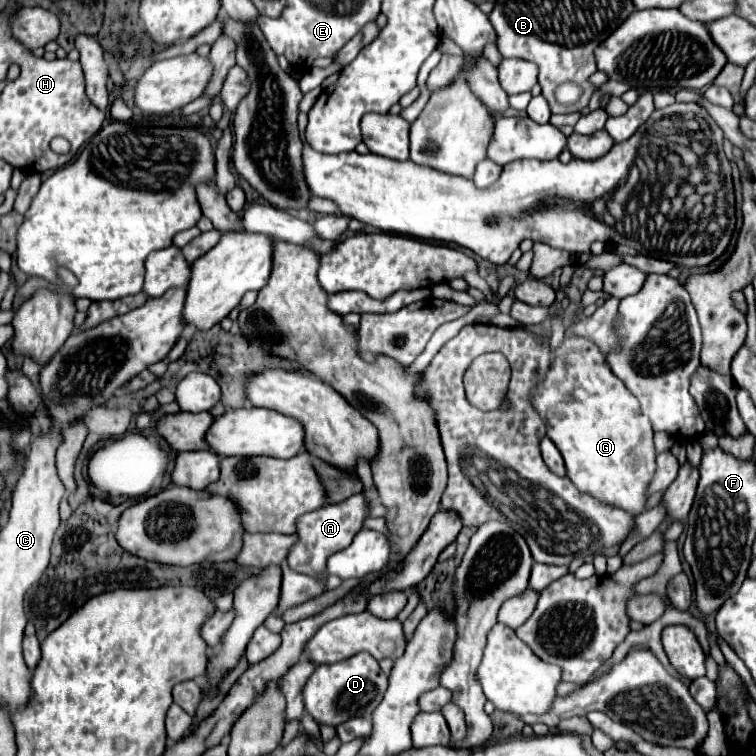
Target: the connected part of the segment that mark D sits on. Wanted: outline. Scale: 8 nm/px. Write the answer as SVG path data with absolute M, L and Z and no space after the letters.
M358 653L356 657L336 665L318 665L304 687L304 705L318 723L336 727L352 717L370 717L382 701L386 687L388 677L382 673L378 661L370 653Z

